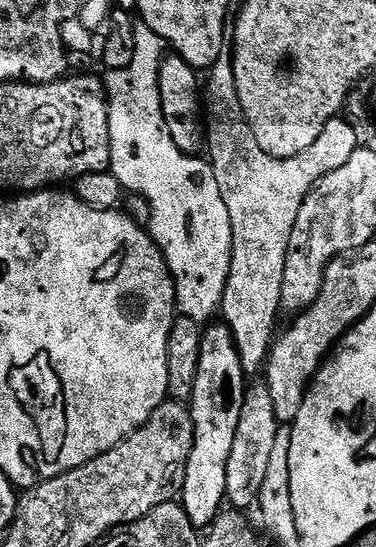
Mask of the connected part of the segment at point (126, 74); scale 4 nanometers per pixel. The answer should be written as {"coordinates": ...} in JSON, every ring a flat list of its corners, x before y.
{"coordinates":[[142,20,136,21,133,60,125,68,110,71,105,78,111,141,110,173,117,176,124,191,140,194,151,206,149,233,171,270,178,313,194,322,207,324,214,319,211,318,214,314,216,317,220,313,223,304,233,252,233,228,229,224,229,208,225,208,225,200,221,200,221,188,217,188,217,176,210,161,203,156,183,154,181,148,173,144,173,136,165,124,163,101,159,91,159,70,163,66,164,57,163,38,157,36,157,32,153,32,153,28,146,26]]}

